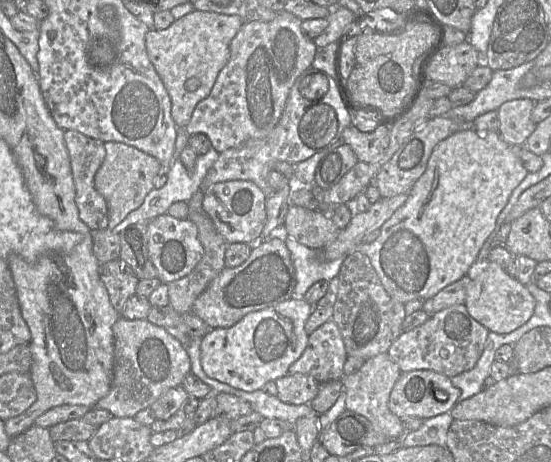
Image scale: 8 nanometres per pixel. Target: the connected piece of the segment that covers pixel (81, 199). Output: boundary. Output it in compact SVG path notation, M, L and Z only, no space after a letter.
M74 130L64 131L64 142L70 158L79 218L91 231L104 230L108 227L108 204L94 186L95 175L106 155L104 143Z

